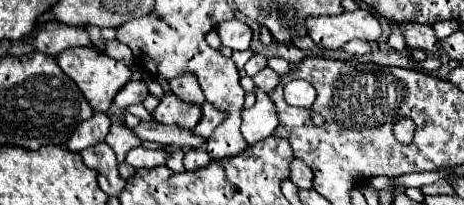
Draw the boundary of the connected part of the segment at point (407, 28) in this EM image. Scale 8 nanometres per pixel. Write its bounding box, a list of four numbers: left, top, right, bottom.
[400,22,438,50]

